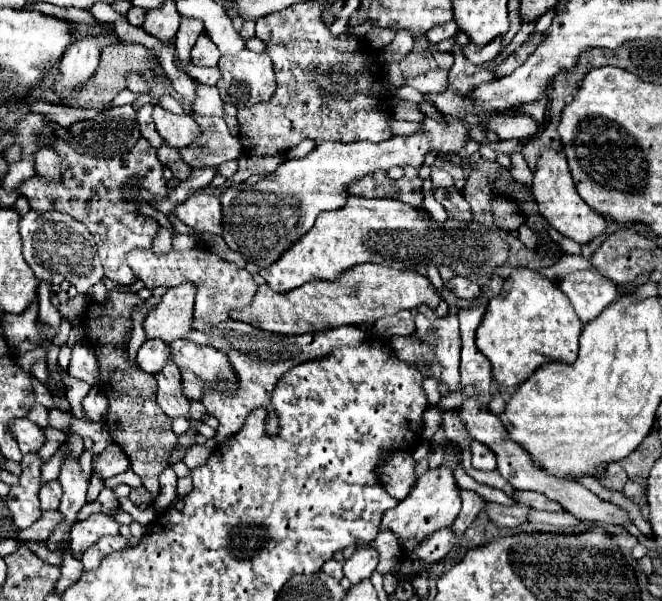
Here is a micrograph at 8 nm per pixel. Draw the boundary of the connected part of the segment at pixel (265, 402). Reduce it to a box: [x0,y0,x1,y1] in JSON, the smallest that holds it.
[125,247,365,443]

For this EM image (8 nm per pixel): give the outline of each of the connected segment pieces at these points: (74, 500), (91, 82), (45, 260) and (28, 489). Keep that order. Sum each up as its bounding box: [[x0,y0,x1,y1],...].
[[45,459,89,551],[69,43,155,109],[19,211,105,295],[7,453,41,529]]

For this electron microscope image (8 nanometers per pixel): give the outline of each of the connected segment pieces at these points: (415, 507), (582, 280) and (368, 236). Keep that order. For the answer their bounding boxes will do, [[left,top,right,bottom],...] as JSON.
[[381,465,461,539],[559,269,617,323],[261,197,509,293]]

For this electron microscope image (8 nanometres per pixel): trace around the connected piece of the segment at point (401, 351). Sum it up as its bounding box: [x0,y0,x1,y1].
[393,313,461,391]

